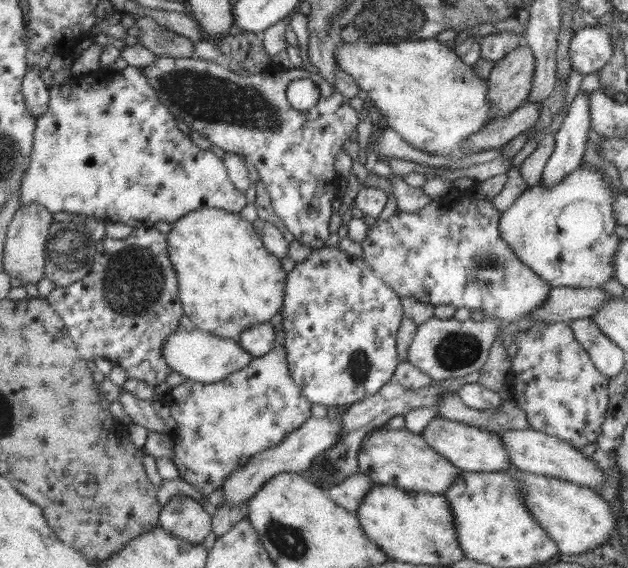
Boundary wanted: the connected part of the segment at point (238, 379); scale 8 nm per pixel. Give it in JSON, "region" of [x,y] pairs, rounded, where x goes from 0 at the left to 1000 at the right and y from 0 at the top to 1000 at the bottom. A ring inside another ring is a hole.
{"region":[[[443,606],[430,620],[404,629],[393,646],[369,655],[354,669],[322,674],[298,667],[260,695],[256,706],[264,715],[263,731],[280,741],[269,757],[277,778],[274,815],[283,822],[285,843],[306,854],[326,877],[354,857],[357,845],[381,822],[385,803],[401,805],[427,789],[439,787],[439,782],[446,782],[447,775],[497,732],[494,720],[498,711],[463,664],[455,621],[455,614]]]}

